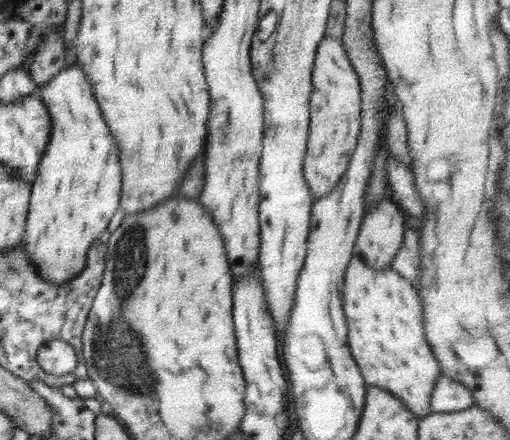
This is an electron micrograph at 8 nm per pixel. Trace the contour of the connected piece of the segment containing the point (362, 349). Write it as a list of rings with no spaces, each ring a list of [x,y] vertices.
[[[353,255],[345,270],[343,295],[343,313],[348,330],[347,344],[352,359],[361,371],[364,383],[391,393],[403,401],[403,404],[419,418],[432,413],[430,398],[436,381],[442,375],[441,367],[424,337],[423,305],[412,281],[403,278],[389,266],[383,270],[374,270],[365,264],[361,256]]]

